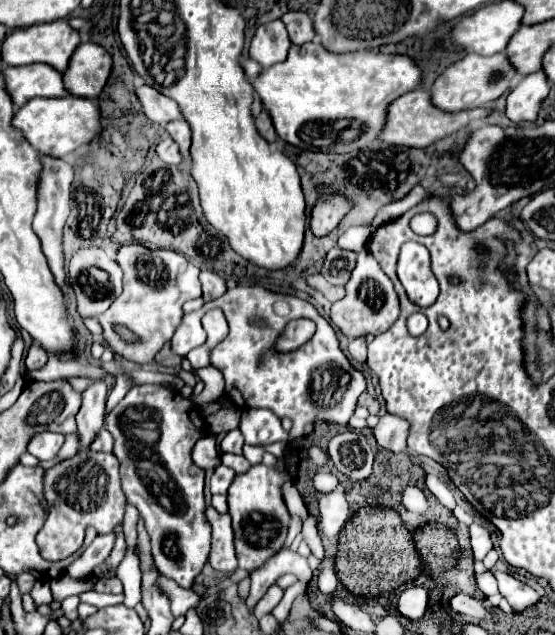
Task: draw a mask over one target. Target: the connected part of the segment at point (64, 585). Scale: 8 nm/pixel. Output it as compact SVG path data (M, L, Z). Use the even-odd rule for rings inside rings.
M61 576L61 578L55 578L51 580L51 592L53 592L53 600L61 602L65 600L67 596L73 596L73 594L83 594L83 592L89 592L93 590L97 582L97 576L89 576L85 580L77 580L77 578L71 578L71 576Z

